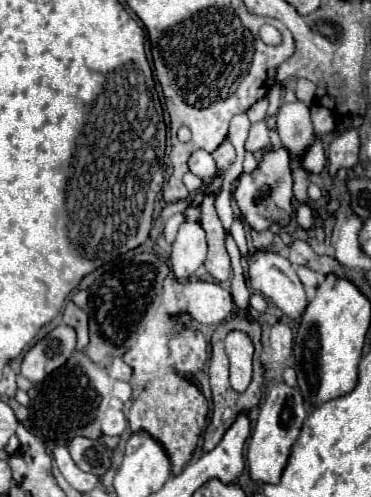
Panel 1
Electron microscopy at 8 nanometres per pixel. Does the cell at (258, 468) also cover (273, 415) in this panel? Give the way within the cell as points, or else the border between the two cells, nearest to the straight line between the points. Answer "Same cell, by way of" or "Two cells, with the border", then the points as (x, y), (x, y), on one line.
Same cell, by way of (261, 421)

